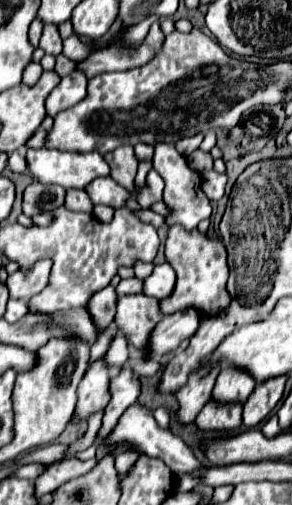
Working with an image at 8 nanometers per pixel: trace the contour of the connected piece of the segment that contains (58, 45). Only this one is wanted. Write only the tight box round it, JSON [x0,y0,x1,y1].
[40,25,62,57]

